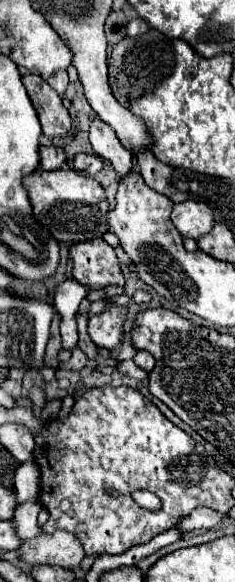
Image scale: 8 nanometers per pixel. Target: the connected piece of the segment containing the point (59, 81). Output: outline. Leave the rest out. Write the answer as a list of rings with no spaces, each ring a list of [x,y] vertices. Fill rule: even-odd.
[[[57,70],[55,74],[49,76],[47,82],[49,82],[49,86],[51,86],[53,90],[57,90],[57,92],[61,94],[63,106],[69,108],[69,100],[65,100],[65,88],[67,88],[67,84],[69,84],[69,80],[67,80],[67,72],[65,72],[65,70]]]

